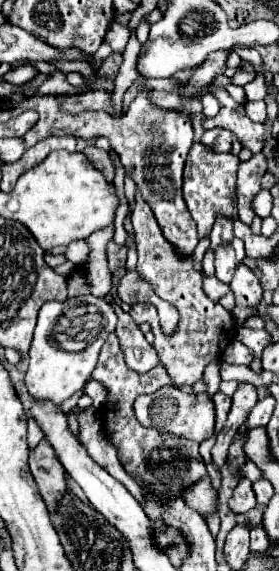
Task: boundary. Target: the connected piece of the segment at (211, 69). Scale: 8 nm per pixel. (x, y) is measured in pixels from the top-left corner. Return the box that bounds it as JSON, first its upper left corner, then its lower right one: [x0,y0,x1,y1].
[183,52,227,96]

